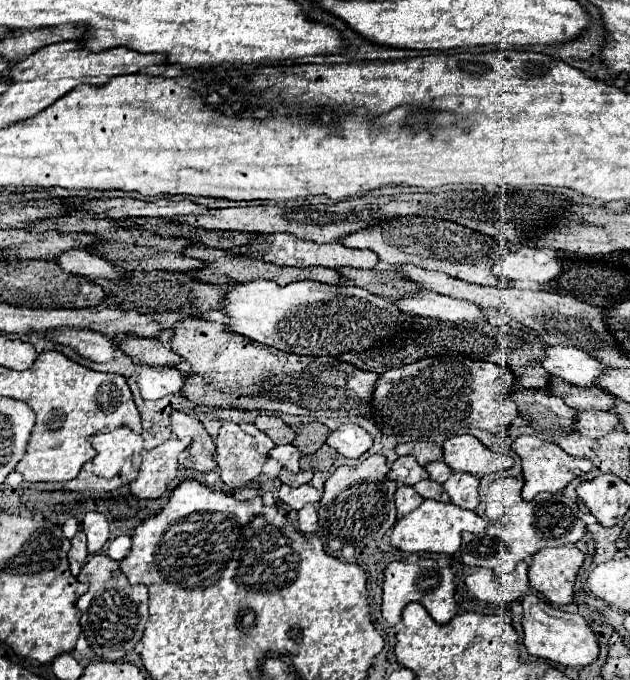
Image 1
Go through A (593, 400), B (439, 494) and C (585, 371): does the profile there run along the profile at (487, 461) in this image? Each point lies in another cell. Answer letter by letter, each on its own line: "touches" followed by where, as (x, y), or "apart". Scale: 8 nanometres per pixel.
A: apart
B: apart
C: apart

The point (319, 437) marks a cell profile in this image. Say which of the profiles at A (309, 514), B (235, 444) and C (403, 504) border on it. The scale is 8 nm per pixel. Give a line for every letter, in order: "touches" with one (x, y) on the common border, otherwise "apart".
A: apart
B: apart
C: apart

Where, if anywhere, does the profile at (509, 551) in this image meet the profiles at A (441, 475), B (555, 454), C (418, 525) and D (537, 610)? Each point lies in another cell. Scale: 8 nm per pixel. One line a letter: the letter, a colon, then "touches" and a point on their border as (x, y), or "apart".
A: apart
B: touches (537, 494)
C: touches (471, 532)
D: apart

